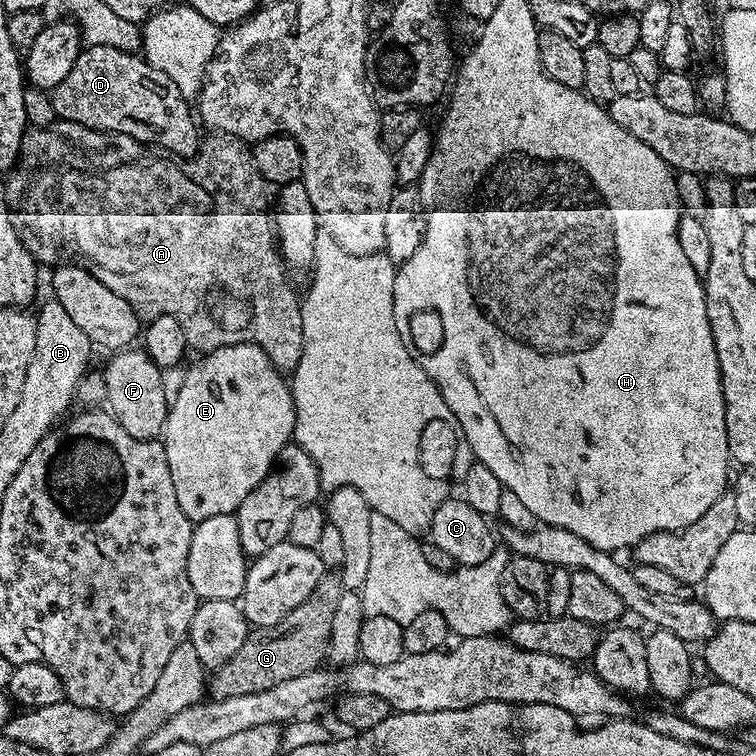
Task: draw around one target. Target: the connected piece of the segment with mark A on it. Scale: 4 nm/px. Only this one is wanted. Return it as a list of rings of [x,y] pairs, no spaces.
[[[57,118],[50,126],[29,127],[25,132],[20,147],[20,159],[17,160],[15,169],[7,173],[8,181],[4,184],[2,198],[7,202],[9,212],[14,214],[15,223],[25,233],[33,232],[48,248],[56,248],[61,244],[72,255],[69,257],[83,264],[90,274],[94,274],[94,278],[98,278],[98,282],[102,282],[102,286],[126,298],[126,302],[130,302],[134,314],[140,317],[141,321],[147,322],[159,316],[175,318],[186,334],[189,349],[196,351],[197,348],[197,353],[200,354],[213,352],[222,346],[253,344],[266,353],[279,372],[291,374],[296,371],[302,358],[301,297],[298,292],[296,296],[291,282],[288,281],[289,273],[278,247],[274,216],[270,211],[270,196],[268,200],[269,185],[265,184],[262,174],[258,174],[258,166],[254,166],[254,154],[245,141],[237,136],[223,134],[212,134],[209,137],[209,140],[207,137],[201,143],[195,156],[181,158],[160,150],[149,150],[126,134],[103,132],[97,128],[87,128],[78,122]]]

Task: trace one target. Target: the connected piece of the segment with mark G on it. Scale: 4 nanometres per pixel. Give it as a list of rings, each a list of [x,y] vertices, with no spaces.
[[[326,574],[310,590],[310,598],[302,606],[294,606],[282,622],[269,628],[249,631],[246,642],[228,664],[215,669],[210,676],[210,696],[213,700],[230,698],[234,694],[254,694],[258,690],[270,690],[289,678],[299,678],[325,663],[330,642],[330,630],[334,626],[334,614],[338,600],[342,598],[339,575]]]

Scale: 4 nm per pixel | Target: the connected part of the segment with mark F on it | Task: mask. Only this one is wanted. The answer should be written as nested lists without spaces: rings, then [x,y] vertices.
[[[129,346],[117,351],[113,356],[116,357],[102,368],[107,407],[118,422],[118,426],[122,426],[122,430],[127,430],[133,438],[157,439],[163,433],[170,407],[170,401],[162,390],[161,368],[140,346]]]

